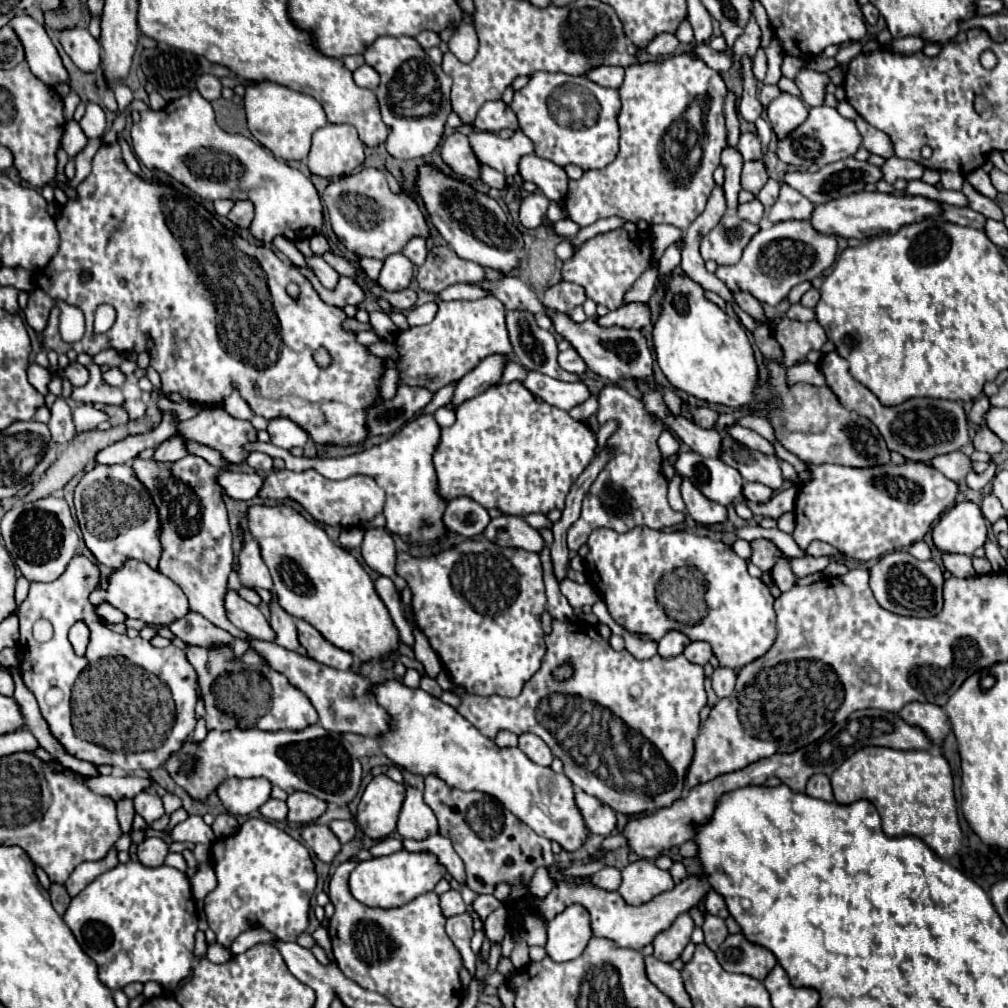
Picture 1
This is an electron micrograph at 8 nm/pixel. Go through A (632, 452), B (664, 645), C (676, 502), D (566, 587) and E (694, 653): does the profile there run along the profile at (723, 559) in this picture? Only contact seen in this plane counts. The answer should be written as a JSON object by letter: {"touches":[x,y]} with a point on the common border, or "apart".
{"A":{"touches":[630,529]},"B":{"touches":[678,630]},"C":"apart","D":{"touches":[594,589]},"E":{"touches":[706,642]}}

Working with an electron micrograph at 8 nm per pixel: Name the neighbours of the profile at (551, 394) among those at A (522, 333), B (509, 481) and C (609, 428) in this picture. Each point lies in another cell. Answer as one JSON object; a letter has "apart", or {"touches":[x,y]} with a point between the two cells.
{"A":{"touches":[552,377]},"B":{"touches":[542,399]},"C":"apart"}

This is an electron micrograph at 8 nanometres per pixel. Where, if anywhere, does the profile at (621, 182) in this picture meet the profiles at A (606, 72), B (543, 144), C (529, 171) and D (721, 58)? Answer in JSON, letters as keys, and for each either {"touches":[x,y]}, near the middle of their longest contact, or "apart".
{"A":{"touches":[623,79]},"B":{"touches":[618,139]},"C":{"touches":[568,189]},"D":{"touches":[705,62]}}

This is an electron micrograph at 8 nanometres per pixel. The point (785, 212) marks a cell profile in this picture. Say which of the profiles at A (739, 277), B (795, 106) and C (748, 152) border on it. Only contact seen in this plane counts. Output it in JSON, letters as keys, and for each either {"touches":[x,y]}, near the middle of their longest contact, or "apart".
{"A":{"touches":[790,219]},"B":"apart","C":"apart"}

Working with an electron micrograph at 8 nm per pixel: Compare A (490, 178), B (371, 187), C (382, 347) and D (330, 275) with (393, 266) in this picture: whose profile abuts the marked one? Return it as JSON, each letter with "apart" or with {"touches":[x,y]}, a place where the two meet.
{"A":"apart","B":{"touches":[392,253]},"C":"apart","D":"apart"}

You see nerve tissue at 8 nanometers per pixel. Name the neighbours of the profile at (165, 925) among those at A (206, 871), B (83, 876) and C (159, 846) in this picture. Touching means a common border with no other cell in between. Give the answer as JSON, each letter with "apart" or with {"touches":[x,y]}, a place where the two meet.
{"A":{"touches":[191,891]},"B":{"touches":[93,880]},"C":{"touches":[148,865]}}

